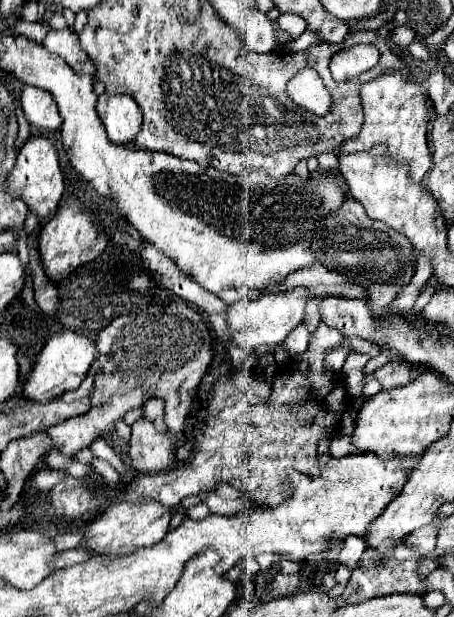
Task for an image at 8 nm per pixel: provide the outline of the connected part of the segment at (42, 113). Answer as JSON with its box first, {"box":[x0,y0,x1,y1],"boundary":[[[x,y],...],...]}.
{"box":[22,86,62,130],"boundary":[[[24,86],[22,90],[22,110],[30,126],[42,130],[58,130],[62,126],[62,116],[56,108],[56,102],[48,98],[48,92],[34,86]]]}

